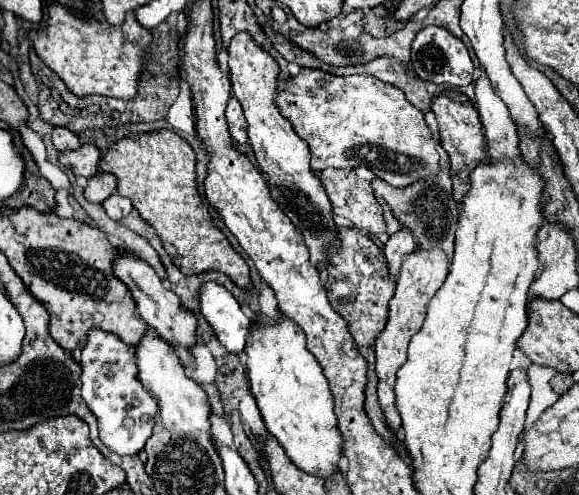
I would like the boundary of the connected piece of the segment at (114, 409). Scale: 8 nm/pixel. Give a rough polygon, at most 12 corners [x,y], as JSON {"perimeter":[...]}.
{"perimeter":[[90,329],[82,397],[102,443],[136,455],[156,401],[136,377],[132,347]]}

